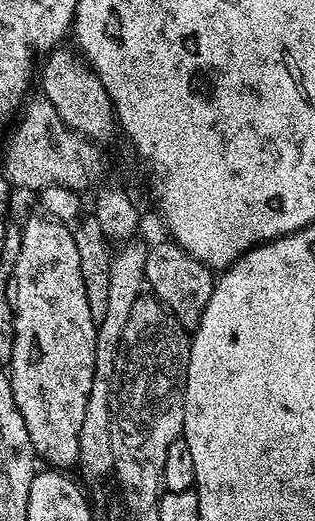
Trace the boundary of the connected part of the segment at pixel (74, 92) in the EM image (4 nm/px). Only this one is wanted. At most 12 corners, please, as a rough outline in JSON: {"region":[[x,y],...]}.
{"region":[[73,49],[40,66],[41,93],[93,143],[116,134],[108,92]]}

